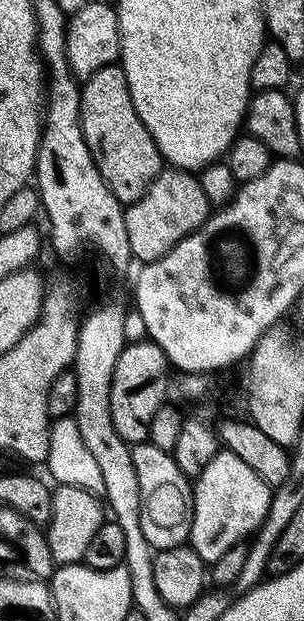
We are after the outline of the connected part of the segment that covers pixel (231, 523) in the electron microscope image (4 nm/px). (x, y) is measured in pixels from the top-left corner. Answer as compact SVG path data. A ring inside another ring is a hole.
M221 450L201 470L194 481L195 517L191 527L189 547L210 566L225 554L225 550L233 550L233 546L244 543L255 535L261 526L265 514L269 510L269 502L273 488L265 483L253 468L247 466L237 454Z

